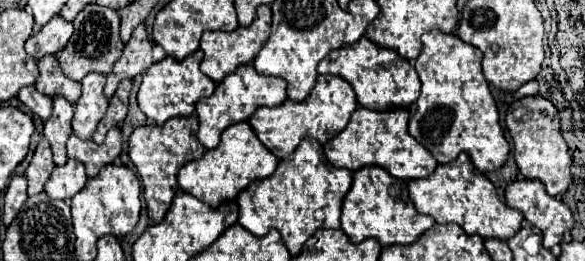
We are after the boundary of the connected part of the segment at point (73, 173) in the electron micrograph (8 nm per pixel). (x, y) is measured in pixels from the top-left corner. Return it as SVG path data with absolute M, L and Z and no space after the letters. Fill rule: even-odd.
M69 160L65 166L55 166L45 184L45 194L55 200L69 200L79 190L83 190L85 182L87 182L85 166L77 164L75 160Z

